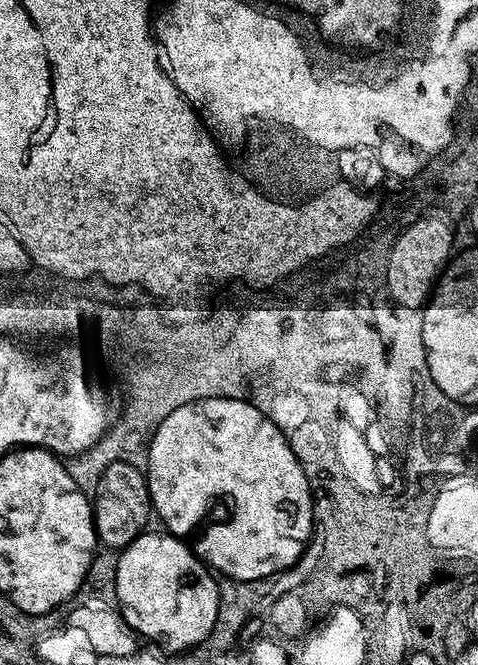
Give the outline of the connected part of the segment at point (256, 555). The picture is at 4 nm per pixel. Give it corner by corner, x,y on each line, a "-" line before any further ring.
208,394
200,400
192,401
174,409
170,419
164,424
163,428
153,434
146,455
147,462
148,493
151,494
155,515
157,517
160,516
165,524
163,527
177,538
194,536
192,548
196,555
217,573
224,573
221,575
224,575
227,579
246,582
268,577
272,573
291,568
304,553
313,531
313,492
310,489
309,480
299,460
291,450
289,437
279,427
269,424
264,414
260,410
254,409
251,401
247,399
228,399
215,394

